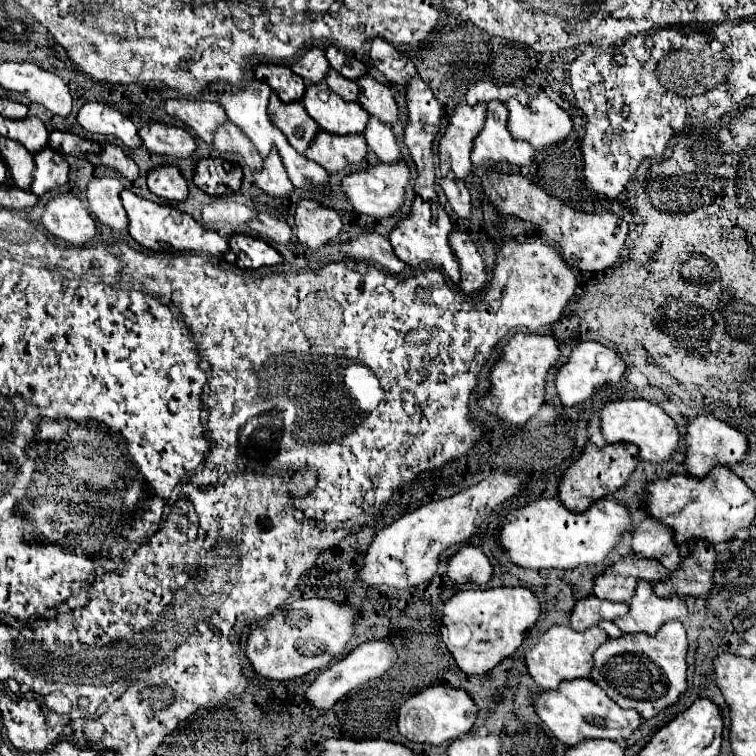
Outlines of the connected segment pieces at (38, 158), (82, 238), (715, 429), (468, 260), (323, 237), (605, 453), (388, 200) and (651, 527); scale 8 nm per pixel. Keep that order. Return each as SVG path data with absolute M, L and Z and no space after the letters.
M44 147L42 151L34 153L34 165L34 179L30 185L34 195L42 195L68 181L68 163L64 161L62 153L52 147Z
M72 193L52 197L42 213L42 223L50 235L72 245L84 245L94 239L96 223L82 201Z
M712 415L692 417L686 425L686 461L684 461L684 465L688 467L688 473L692 477L704 477L716 465L738 463L744 459L746 451L748 451L746 435Z
M452 229L448 245L460 263L460 289L468 295L482 289L488 275L484 271L484 259L478 255L478 249L472 243L472 239L466 233Z
M300 197L296 201L296 235L298 241L310 249L324 247L330 239L336 239L342 231L338 213L314 199Z
M588 443L584 447L582 455L560 477L558 499L572 513L582 513L584 509L588 509L588 503L604 499L604 497L612 495L616 489L620 489L632 475L636 463L638 463L638 449L634 445L612 443L612 445L596 447L596 445Z
M402 161L378 163L378 165L364 169L364 171L356 171L356 173L346 175L342 179L342 191L348 199L348 203L354 207L354 211L370 215L374 219L382 219L382 217L392 217L400 209L402 199L404 199L404 187L408 185L408 181L410 181L410 173Z
M644 519L632 531L632 549L636 555L660 561L668 571L680 565L680 553L674 543L674 533L656 519Z

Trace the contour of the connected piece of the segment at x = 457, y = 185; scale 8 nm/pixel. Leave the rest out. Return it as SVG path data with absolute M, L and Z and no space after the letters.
M448 173L446 177L440 179L440 187L444 189L444 195L446 195L448 203L452 205L454 213L462 219L468 217L470 215L470 193L468 193L464 181L460 181L452 173Z

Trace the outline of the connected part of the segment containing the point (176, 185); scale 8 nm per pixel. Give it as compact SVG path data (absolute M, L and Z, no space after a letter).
M162 165L148 171L148 189L166 201L184 201L188 197L188 183L180 169L174 165Z

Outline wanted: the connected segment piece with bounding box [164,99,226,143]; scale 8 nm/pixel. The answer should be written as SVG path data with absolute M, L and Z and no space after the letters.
M166 99L164 109L170 117L182 121L206 143L212 143L214 131L226 121L226 113L224 113L224 109L220 109L218 103L208 103L208 101L200 101L200 99L196 99L196 101Z

